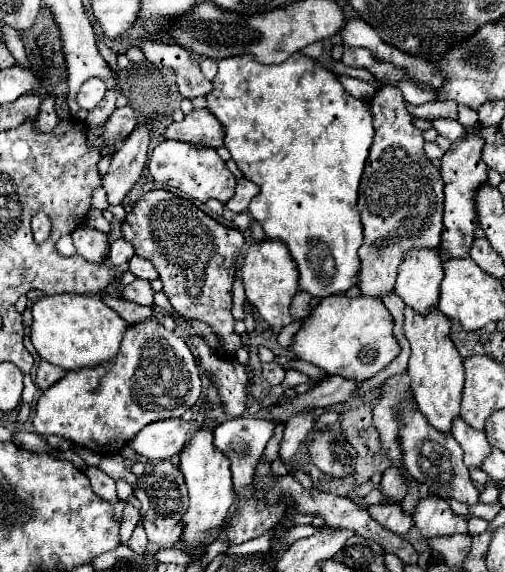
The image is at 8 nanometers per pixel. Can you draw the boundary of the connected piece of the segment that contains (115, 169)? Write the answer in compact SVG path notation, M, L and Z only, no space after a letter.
M135 127L135 131L115 151L107 175L103 175L103 189L107 191L107 201L111 205L119 205L139 181L147 161L147 149L149 129Z

